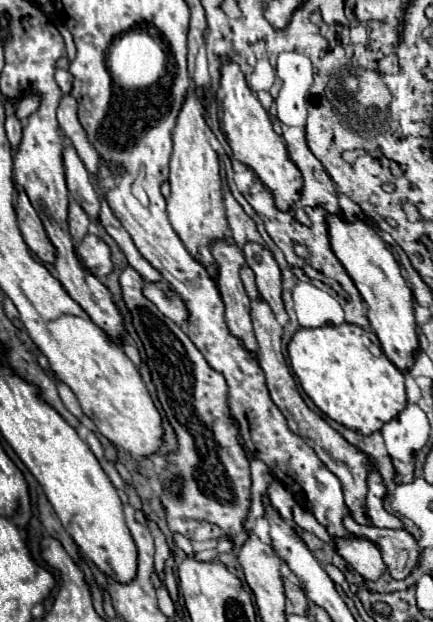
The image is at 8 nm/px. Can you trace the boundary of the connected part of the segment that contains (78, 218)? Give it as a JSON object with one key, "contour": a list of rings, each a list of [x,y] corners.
{"contour":[[[68,199],[68,227],[70,227],[70,235],[72,235],[72,241],[78,245],[82,241],[82,237],[88,233],[88,225],[90,225],[90,219],[88,215],[84,213],[84,209],[80,209],[78,201],[76,199]]]}

